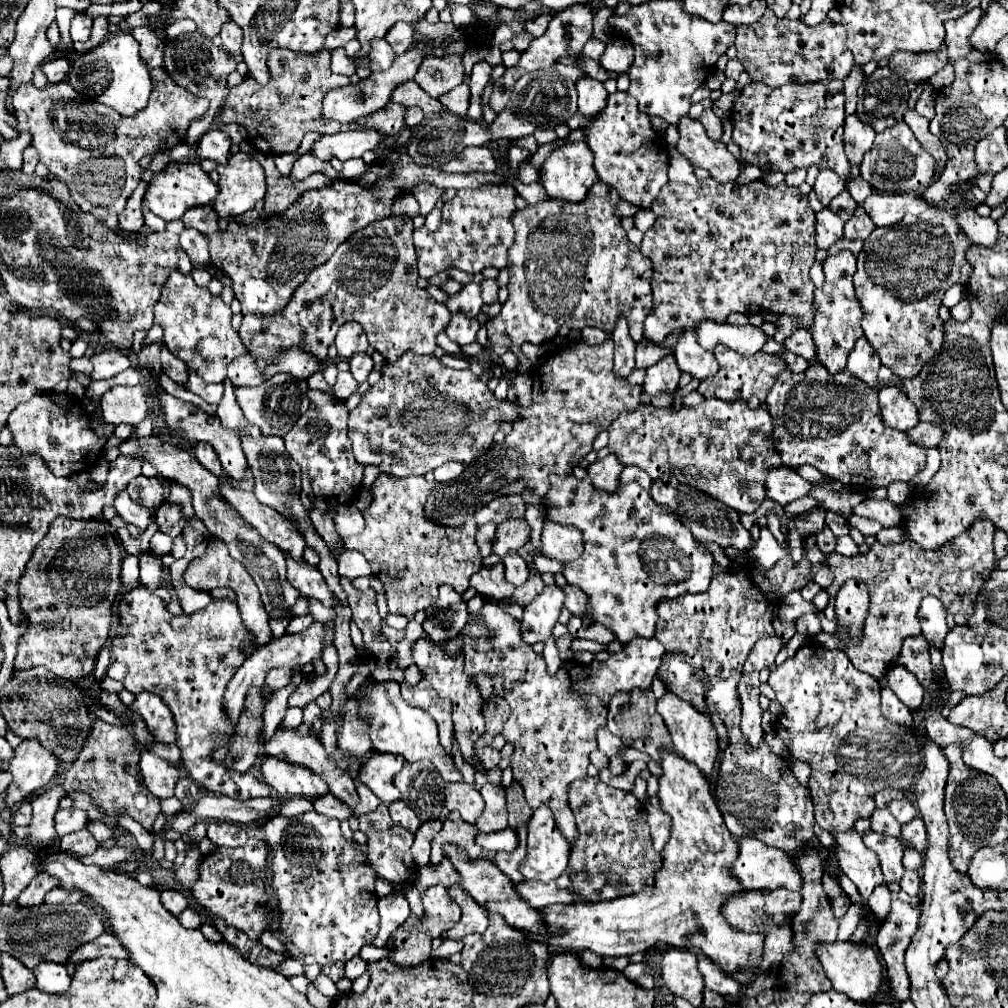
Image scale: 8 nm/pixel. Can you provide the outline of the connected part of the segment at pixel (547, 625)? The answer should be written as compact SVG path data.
M547 586L529 606L525 606L521 626L523 640L527 644L545 642L551 636L553 626L557 624L557 618L563 610L563 602L565 592L559 590L557 586Z

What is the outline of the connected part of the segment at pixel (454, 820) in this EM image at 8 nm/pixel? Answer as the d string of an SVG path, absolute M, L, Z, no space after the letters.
M451 812L449 818L443 822L443 828L437 832L437 836L431 842L430 864L439 864L444 858L443 847L445 844L455 844L467 850L469 858L481 858L483 848L475 846L475 834L479 830L459 818L459 814Z

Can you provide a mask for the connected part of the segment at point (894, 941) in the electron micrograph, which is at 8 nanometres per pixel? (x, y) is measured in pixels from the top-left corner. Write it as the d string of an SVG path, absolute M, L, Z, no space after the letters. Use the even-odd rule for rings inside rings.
M893 900L891 912L887 920L881 924L877 932L877 948L883 954L887 978L889 978L889 994L897 1002L909 1000L909 976L905 970L905 950L915 934L915 926L919 924L919 910L907 902Z

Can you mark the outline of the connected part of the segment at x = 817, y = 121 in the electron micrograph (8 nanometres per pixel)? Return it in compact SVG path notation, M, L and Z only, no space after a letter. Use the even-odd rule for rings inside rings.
M840 80L815 82L815 86L781 86L779 90L771 90L763 82L747 84L733 104L733 140L741 146L741 160L757 166L763 166L767 160L771 162L773 172L791 172L809 166L817 166L819 170L831 168L847 178L851 164L843 148L843 102L843 82Z

